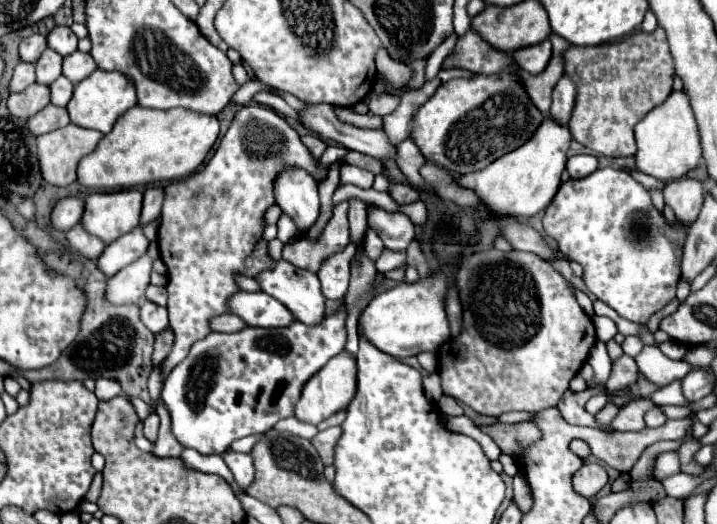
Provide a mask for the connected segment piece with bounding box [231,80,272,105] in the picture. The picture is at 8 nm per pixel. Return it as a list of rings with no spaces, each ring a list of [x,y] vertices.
[[[248,80],[244,85],[242,85],[238,91],[233,95],[231,104],[245,105],[251,101],[256,93],[259,91],[271,91],[271,87],[266,86],[260,81]]]

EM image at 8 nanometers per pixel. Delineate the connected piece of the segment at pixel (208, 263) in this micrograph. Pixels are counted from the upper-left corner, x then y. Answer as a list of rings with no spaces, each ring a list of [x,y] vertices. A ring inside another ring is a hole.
[[[246,105],[236,113],[230,129],[222,137],[214,155],[200,171],[164,185],[162,223],[160,223],[157,243],[160,258],[167,269],[168,313],[170,313],[170,325],[174,327],[174,335],[176,335],[174,349],[164,361],[164,377],[186,357],[194,341],[204,339],[210,333],[208,319],[218,313],[226,313],[226,299],[230,297],[232,291],[238,289],[234,283],[234,273],[254,277],[258,275],[258,271],[272,267],[274,261],[270,259],[266,249],[266,239],[262,237],[264,231],[262,215],[274,203],[272,181],[284,165],[298,165],[306,169],[316,181],[322,181],[328,173],[328,169],[318,167],[318,161],[308,153],[298,133],[288,125],[286,119],[282,119],[270,107]]]

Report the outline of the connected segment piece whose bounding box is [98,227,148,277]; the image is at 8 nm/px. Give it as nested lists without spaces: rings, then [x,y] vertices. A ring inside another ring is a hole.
[[[136,227],[104,247],[102,255],[98,257],[98,269],[106,277],[112,277],[126,265],[140,259],[146,253],[146,249],[148,249],[148,239],[144,237],[142,229]]]

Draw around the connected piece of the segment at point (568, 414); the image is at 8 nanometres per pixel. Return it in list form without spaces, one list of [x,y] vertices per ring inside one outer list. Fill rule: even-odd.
[[[598,386],[593,389],[585,389],[580,393],[574,393],[574,391],[566,391],[562,395],[562,401],[558,403],[558,409],[562,411],[564,419],[568,423],[574,423],[574,425],[588,425],[588,427],[598,427],[596,421],[594,421],[594,415],[590,415],[584,405],[590,397],[602,393],[606,390],[605,387]]]

